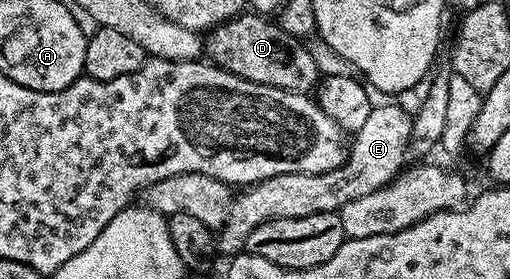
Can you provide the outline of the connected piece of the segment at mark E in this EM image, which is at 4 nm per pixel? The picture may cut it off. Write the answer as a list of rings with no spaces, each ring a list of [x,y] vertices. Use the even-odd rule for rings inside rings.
[[[375,105],[368,112],[367,122],[359,130],[353,131],[346,159],[336,168],[319,174],[281,174],[241,189],[231,201],[226,222],[217,231],[217,253],[225,256],[243,253],[251,232],[268,220],[332,214],[348,204],[348,200],[357,200],[360,196],[368,196],[368,192],[376,192],[376,188],[387,186],[407,165],[411,133],[411,111],[406,111],[402,106]]]

